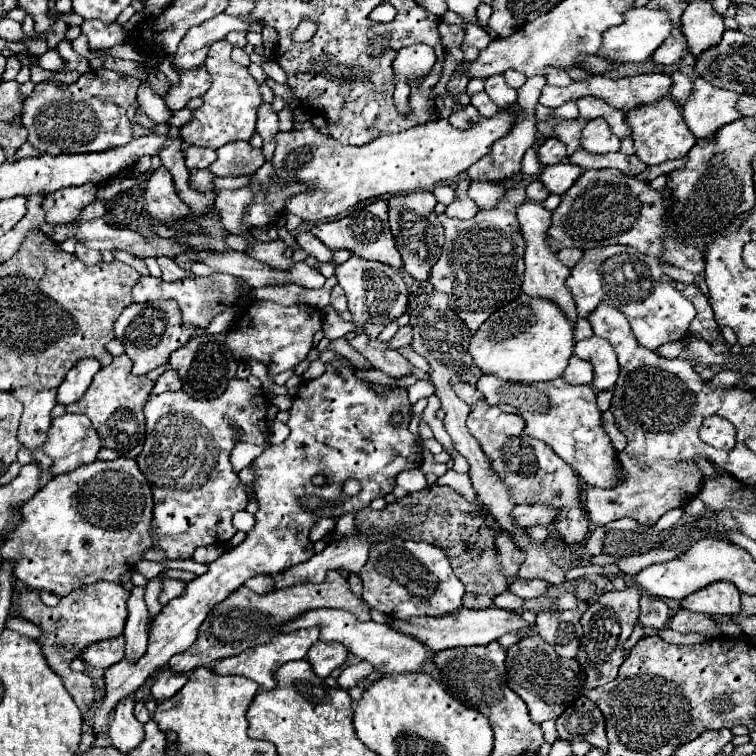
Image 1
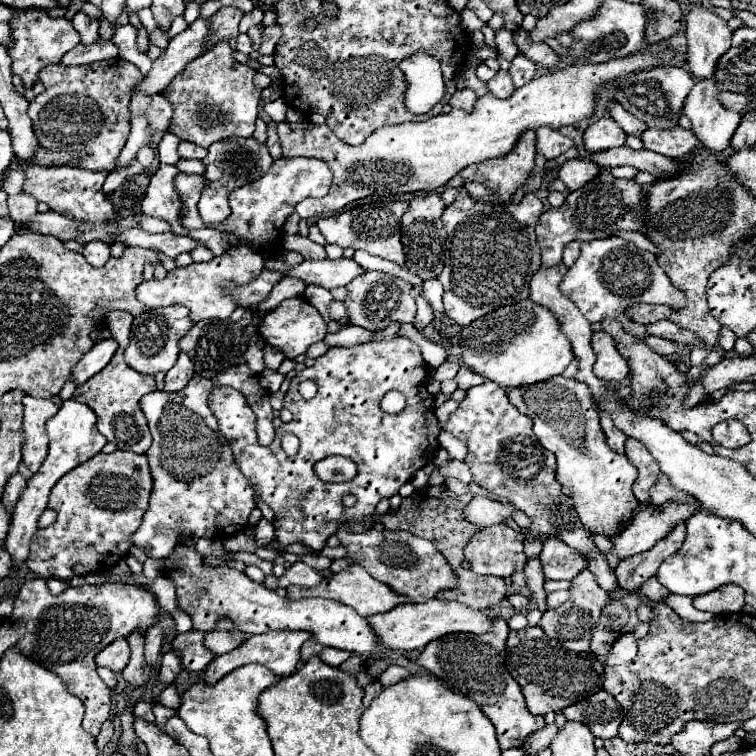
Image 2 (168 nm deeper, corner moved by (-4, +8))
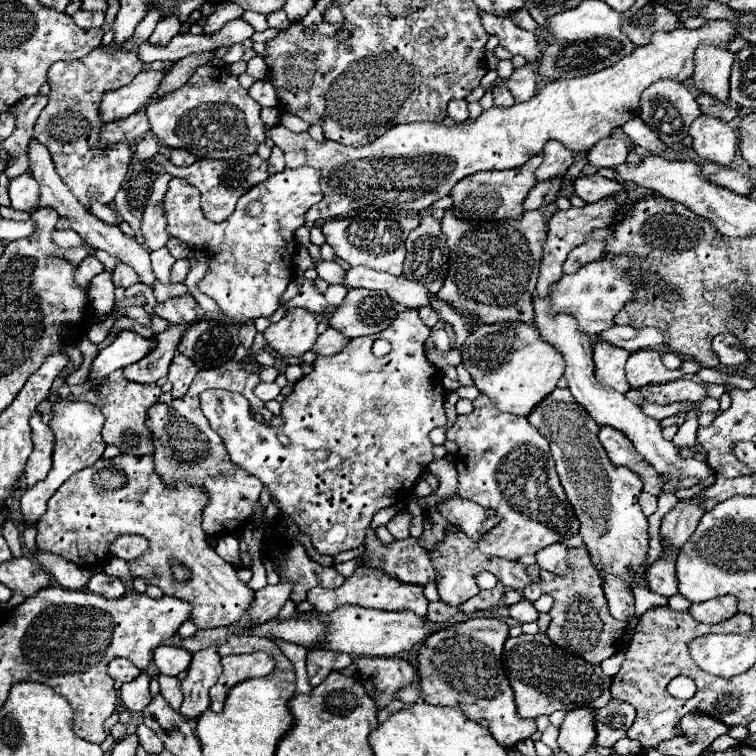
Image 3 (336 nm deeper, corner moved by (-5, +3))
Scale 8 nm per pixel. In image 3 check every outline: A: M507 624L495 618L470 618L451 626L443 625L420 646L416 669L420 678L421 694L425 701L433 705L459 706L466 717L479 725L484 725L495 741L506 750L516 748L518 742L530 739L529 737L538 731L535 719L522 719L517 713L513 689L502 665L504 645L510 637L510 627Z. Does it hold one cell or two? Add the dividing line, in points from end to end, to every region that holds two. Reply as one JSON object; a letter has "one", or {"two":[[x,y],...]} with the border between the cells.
{"A":"one"}

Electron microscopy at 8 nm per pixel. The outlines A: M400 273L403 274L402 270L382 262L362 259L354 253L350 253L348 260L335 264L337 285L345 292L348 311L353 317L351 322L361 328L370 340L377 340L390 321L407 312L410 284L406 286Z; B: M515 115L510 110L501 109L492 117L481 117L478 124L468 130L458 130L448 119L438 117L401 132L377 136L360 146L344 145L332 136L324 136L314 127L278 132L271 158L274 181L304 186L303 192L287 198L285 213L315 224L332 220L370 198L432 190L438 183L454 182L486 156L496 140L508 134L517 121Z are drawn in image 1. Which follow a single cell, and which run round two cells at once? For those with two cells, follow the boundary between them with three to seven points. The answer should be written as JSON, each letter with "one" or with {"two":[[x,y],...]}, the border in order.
{"A":"one","B":"one"}

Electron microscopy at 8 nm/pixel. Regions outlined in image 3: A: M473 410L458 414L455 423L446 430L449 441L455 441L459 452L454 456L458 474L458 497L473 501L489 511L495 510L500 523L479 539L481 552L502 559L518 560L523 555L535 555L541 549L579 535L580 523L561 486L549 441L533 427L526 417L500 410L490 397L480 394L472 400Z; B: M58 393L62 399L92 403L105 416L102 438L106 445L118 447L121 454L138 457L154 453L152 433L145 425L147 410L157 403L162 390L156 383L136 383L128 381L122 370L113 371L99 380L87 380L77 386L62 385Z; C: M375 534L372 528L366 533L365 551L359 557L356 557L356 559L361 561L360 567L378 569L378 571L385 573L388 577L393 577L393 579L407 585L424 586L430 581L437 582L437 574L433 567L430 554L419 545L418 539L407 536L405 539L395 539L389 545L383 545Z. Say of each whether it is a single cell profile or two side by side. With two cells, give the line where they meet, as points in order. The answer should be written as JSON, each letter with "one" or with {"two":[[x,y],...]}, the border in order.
{"A":"one","B":"one","C":"one"}

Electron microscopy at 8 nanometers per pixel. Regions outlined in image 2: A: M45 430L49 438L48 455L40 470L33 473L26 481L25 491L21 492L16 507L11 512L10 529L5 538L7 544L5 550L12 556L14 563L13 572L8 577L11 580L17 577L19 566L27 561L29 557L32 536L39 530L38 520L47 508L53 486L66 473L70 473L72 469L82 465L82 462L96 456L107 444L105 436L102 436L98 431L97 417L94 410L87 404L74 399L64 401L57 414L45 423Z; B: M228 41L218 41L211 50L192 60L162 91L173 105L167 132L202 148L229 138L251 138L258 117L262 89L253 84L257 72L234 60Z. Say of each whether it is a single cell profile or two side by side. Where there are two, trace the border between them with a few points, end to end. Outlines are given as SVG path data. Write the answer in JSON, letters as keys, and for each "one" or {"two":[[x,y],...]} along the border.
{"A":"one","B":"one"}

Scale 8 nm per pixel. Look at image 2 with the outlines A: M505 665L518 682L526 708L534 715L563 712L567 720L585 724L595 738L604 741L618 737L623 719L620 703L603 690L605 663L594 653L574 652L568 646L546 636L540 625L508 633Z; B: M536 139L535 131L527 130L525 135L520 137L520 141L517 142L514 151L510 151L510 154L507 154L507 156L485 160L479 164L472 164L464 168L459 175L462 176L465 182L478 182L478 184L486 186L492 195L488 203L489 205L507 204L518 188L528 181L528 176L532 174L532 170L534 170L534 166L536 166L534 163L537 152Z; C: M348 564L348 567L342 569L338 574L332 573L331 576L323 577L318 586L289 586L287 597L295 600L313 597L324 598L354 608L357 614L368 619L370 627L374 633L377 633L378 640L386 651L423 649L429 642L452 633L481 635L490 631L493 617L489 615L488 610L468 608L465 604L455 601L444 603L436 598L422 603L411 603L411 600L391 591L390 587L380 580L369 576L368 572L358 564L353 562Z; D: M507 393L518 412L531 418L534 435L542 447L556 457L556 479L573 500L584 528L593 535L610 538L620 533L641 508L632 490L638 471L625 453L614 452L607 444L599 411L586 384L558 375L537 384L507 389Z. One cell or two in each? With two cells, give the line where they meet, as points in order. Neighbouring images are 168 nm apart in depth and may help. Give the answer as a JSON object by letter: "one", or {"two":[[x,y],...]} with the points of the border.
{"A":{"two":[[602,690],[600,689],[591,695],[579,699],[560,711]]},"B":"one","C":{"two":[[410,603],[400,603],[383,612],[373,613],[368,618]]},"D":"one"}

